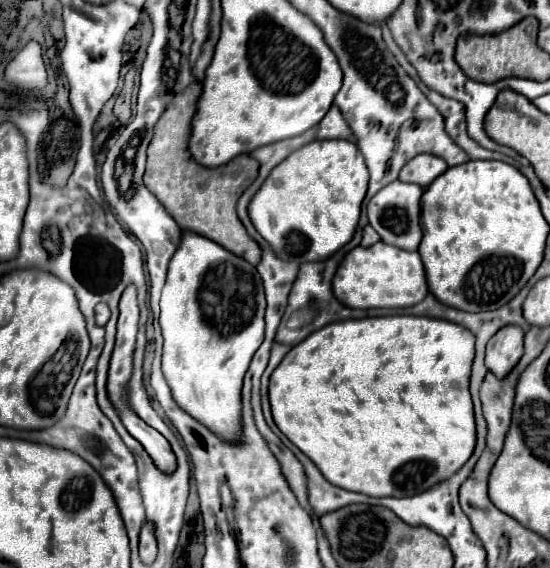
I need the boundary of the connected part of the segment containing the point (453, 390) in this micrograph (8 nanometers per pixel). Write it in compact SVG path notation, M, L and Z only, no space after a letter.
M395 315L329 323L293 347L273 371L269 383L273 419L281 433L317 463L329 483L369 497L419 495L447 481L473 455L477 441L469 393L473 357L475 335L445 319Z

